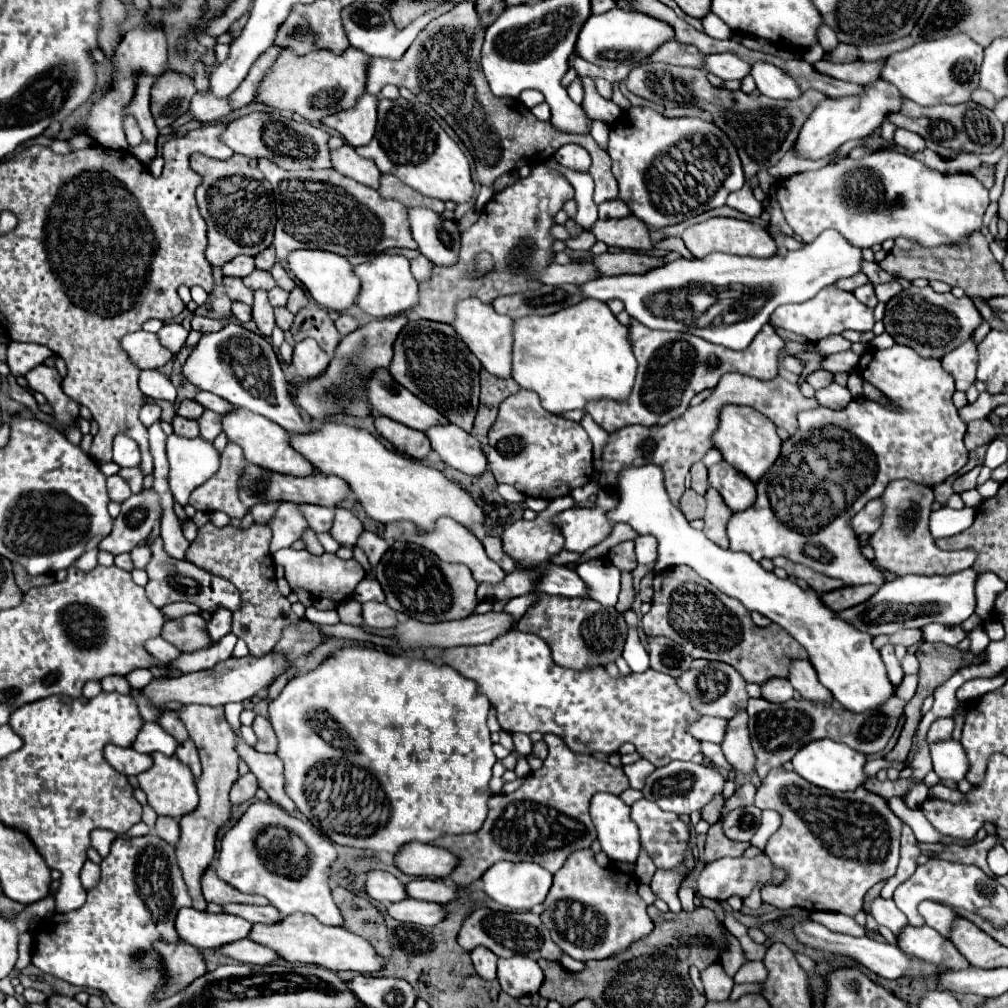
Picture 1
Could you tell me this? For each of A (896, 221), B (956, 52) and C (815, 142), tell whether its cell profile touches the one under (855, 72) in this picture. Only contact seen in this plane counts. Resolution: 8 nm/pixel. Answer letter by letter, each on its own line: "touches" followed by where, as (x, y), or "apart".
A: apart
B: touches (883, 67)
C: touches (872, 82)

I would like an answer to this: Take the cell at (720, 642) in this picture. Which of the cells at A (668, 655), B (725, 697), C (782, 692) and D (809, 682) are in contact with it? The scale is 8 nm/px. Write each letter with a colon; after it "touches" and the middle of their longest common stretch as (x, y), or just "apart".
A: touches (673, 641)
B: touches (725, 663)
C: touches (774, 677)
D: touches (789, 664)

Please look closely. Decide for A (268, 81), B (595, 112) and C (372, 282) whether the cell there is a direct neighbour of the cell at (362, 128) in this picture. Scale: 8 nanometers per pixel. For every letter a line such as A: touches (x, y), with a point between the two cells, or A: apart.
A: touches (343, 108)
B: apart
C: apart

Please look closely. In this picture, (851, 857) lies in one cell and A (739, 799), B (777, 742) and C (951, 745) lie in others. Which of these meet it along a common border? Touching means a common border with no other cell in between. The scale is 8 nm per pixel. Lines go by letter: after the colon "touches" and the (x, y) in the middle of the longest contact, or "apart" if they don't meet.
A: touches (754, 796)
B: touches (771, 769)
C: apart

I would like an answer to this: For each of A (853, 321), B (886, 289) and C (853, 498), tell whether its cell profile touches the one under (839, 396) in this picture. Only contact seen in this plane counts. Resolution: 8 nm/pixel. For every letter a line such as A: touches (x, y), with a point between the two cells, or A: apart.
A: apart
B: apart
C: touches (833, 408)

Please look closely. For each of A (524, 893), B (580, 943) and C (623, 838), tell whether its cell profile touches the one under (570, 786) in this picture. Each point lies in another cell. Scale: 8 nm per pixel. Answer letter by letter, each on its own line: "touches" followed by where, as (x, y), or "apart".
A: touches (518, 861)
B: touches (569, 856)
C: touches (589, 809)

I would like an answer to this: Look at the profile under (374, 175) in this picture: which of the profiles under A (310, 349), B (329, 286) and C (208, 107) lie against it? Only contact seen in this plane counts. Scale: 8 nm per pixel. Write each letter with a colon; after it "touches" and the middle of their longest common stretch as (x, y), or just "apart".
A: apart
B: apart
C: apart

